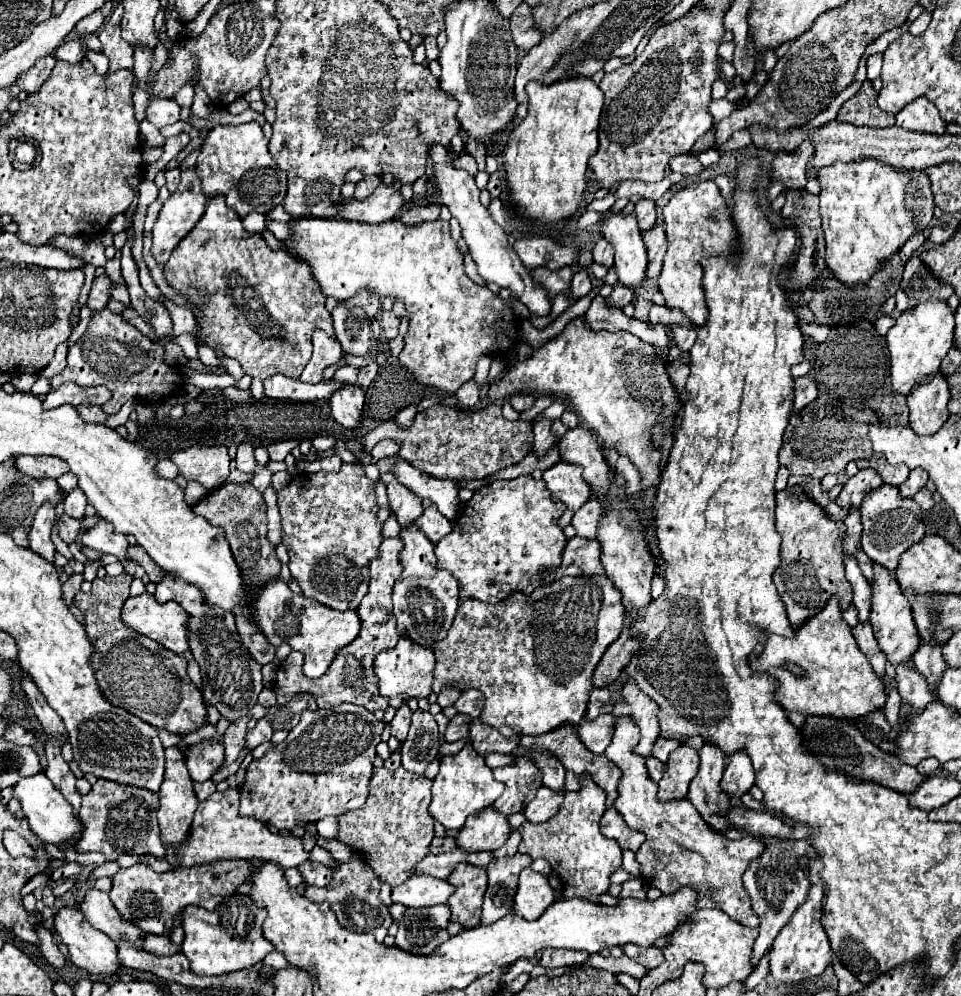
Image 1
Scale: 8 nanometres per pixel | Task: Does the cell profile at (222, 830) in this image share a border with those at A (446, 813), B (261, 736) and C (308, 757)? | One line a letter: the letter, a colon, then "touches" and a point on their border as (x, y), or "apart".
A: apart
B: apart
C: touches (248, 815)

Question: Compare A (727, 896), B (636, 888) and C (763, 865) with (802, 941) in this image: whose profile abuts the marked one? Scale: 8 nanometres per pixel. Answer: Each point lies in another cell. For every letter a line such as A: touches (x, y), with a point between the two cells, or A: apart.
A: apart
B: apart
C: touches (790, 917)

